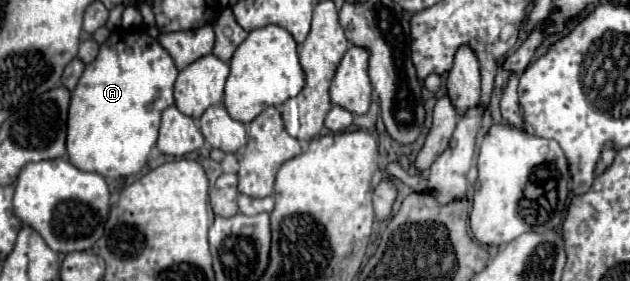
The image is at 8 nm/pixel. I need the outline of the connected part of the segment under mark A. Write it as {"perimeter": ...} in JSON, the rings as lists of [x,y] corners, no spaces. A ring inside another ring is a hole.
{"perimeter":[[[116,29],[110,39],[100,47],[98,57],[86,65],[70,101],[68,113],[68,159],[80,171],[92,171],[102,177],[118,179],[136,175],[148,161],[150,149],[158,139],[160,115],[166,107],[174,105],[172,87],[176,81],[178,69],[172,63],[172,57],[152,39],[144,29]]]}

